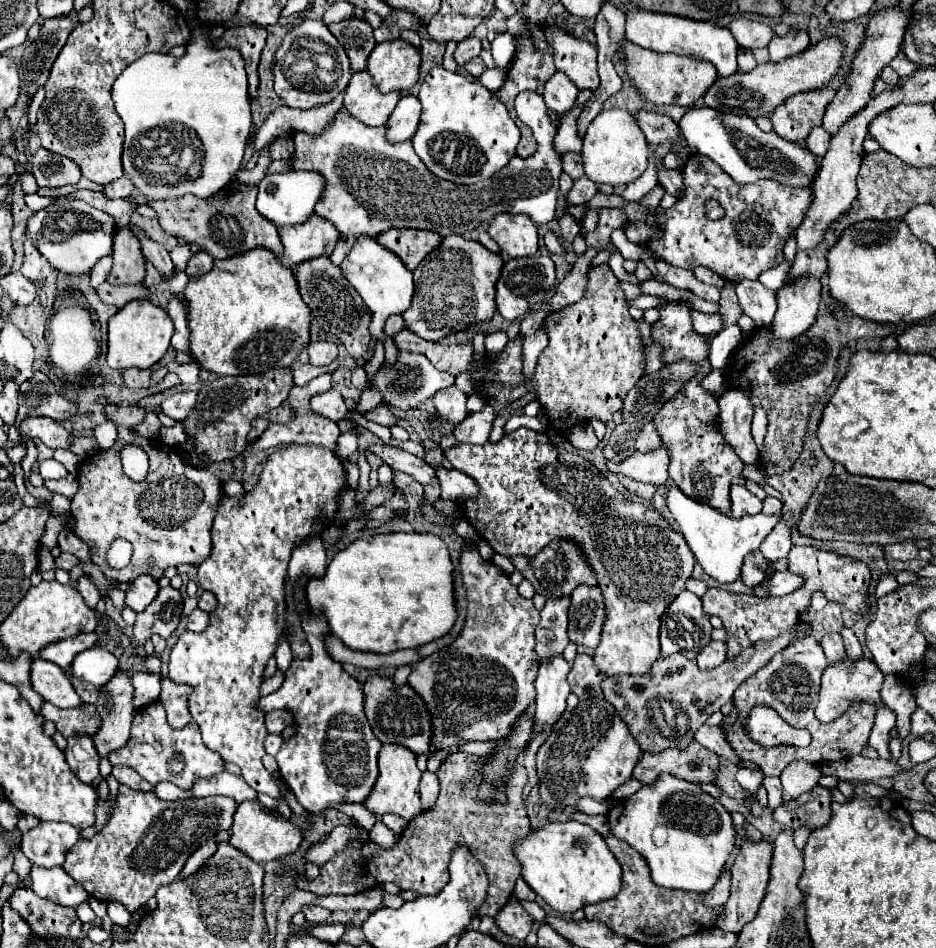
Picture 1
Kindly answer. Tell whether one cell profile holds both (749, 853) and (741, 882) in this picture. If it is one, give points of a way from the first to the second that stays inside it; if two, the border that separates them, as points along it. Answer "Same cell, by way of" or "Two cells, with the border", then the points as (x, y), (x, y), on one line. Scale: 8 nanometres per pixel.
Same cell, by way of (746, 881)

